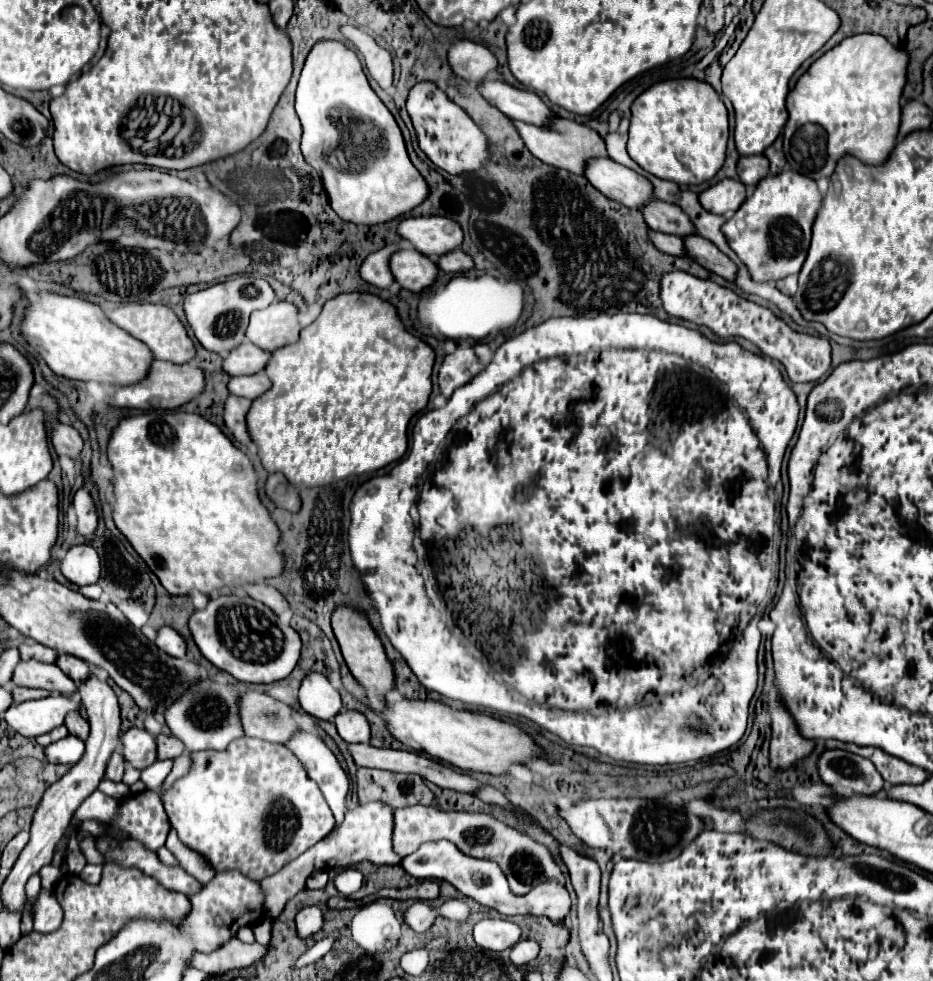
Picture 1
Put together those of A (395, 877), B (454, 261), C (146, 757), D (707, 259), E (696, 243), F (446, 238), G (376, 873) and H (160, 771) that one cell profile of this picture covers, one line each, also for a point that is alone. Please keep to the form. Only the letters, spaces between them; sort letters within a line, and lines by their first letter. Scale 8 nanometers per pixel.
A G
B
C
D E
F
H

